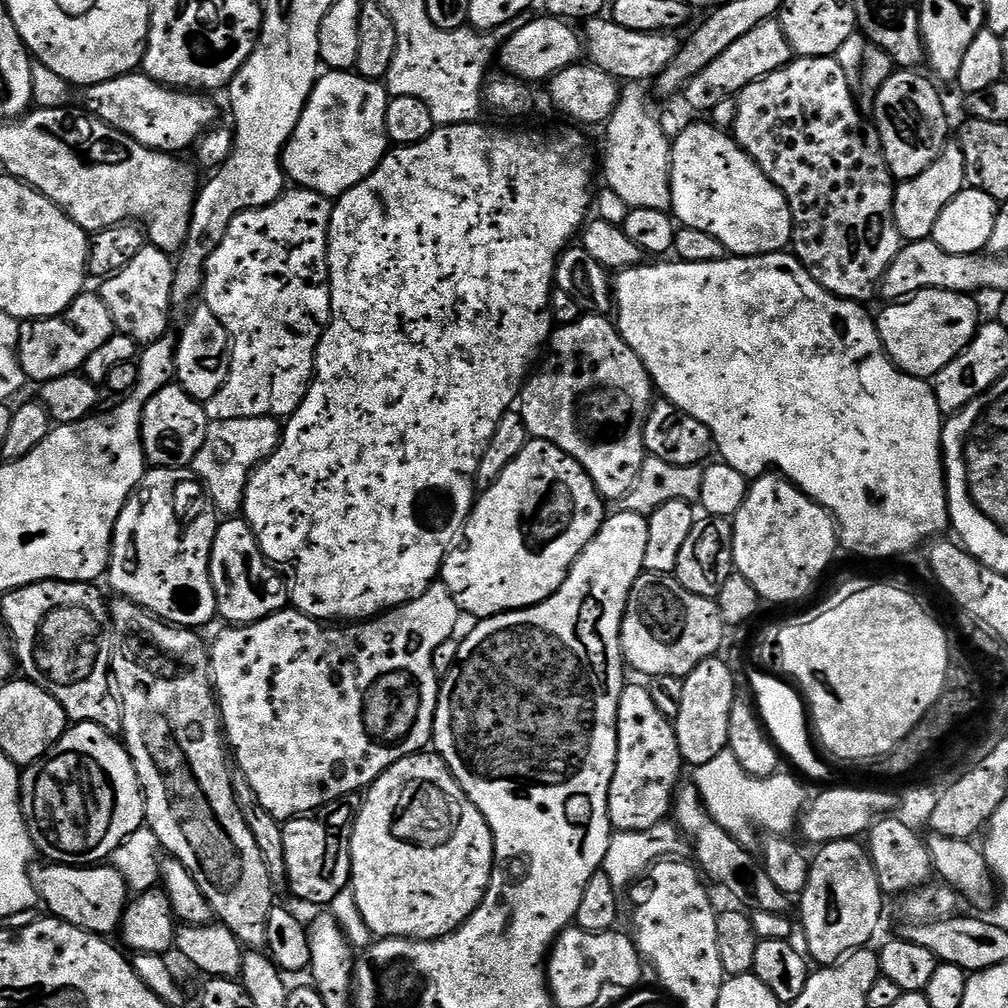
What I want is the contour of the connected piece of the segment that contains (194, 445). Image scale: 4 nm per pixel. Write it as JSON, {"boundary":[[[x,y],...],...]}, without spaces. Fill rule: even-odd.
{"boundary":[[[179,383],[167,384],[150,402],[144,404],[140,419],[140,441],[144,447],[144,458],[149,465],[158,468],[186,468],[196,461],[202,442],[206,442],[209,426],[204,404],[195,400]]]}

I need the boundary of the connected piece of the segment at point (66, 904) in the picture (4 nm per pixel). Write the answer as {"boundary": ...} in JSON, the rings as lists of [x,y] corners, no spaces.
{"boundary":[[[71,864],[43,865],[35,869],[37,897],[49,908],[57,920],[64,920],[98,936],[107,937],[124,923],[126,909],[130,903],[130,889],[123,871],[115,872],[108,866],[73,866]]]}

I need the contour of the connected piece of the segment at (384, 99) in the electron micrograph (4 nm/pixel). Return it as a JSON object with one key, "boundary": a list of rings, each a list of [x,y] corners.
{"boundary":[[[352,70],[325,71],[312,87],[298,126],[284,147],[282,163],[287,179],[331,200],[362,183],[390,151],[386,130],[389,99],[381,81],[367,80]]]}

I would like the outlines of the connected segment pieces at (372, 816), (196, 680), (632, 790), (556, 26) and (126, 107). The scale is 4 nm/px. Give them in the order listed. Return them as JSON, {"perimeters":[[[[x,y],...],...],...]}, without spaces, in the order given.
{"perimeters":[[[[439,754],[407,756],[374,781],[363,797],[352,828],[350,891],[376,938],[438,940],[449,936],[474,914],[492,877],[494,849],[486,818],[470,802]]],[[[116,598],[113,601],[110,604],[112,626],[119,635],[120,632],[124,635],[124,641],[121,644],[119,641],[112,657],[114,688],[120,697],[120,711],[124,714],[122,740],[128,749],[128,753],[132,755],[132,761],[140,779],[140,786],[144,789],[144,819],[146,827],[154,830],[161,849],[171,859],[182,862],[182,866],[186,866],[186,870],[194,878],[194,882],[198,882],[198,890],[202,890],[202,894],[206,894],[206,902],[210,902],[213,917],[219,923],[228,927],[240,939],[241,945],[245,949],[263,949],[266,945],[266,918],[270,914],[272,907],[274,907],[274,900],[272,900],[274,899],[274,893],[272,883],[270,882],[270,874],[266,870],[266,862],[262,858],[262,850],[258,850],[258,842],[254,842],[254,834],[250,834],[250,826],[246,826],[246,818],[242,818],[242,810],[238,806],[236,795],[232,789],[233,769],[230,767],[230,752],[226,747],[226,737],[222,731],[220,709],[214,695],[209,645],[206,643],[206,640],[204,644],[199,631],[191,628],[177,628],[174,624],[168,624],[164,620],[159,620],[152,613],[137,606],[133,600]]],[[[625,683],[620,701],[618,702],[618,718],[616,719],[616,733],[618,734],[618,754],[616,755],[616,769],[614,770],[614,778],[610,782],[610,790],[608,791],[608,817],[612,823],[613,829],[617,832],[641,832],[642,830],[650,830],[654,826],[665,823],[669,819],[672,811],[672,797],[676,794],[676,789],[681,783],[680,768],[685,767],[684,759],[680,756],[678,750],[678,738],[673,721],[666,718],[666,714],[662,714],[662,710],[658,710],[658,706],[654,706],[654,698],[650,698],[647,687],[643,683],[632,684]]],[[[540,14],[540,17],[529,19],[522,30],[518,30],[500,47],[498,64],[501,64],[507,75],[514,76],[525,82],[537,82],[536,80],[551,81],[553,76],[566,70],[571,64],[577,63],[585,51],[586,44],[581,33],[576,32],[567,20],[557,20],[556,17]]],[[[143,74],[119,76],[110,82],[95,84],[87,89],[86,96],[87,111],[94,114],[95,119],[155,152],[184,154],[180,152],[187,148],[189,151],[217,123],[216,104],[212,98],[191,90],[169,88]]]]}

